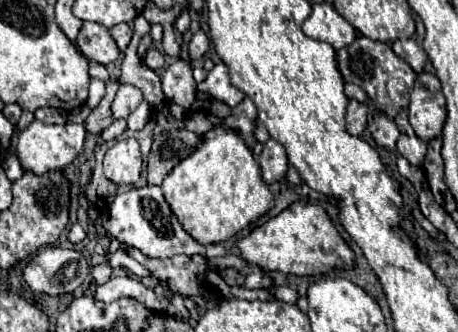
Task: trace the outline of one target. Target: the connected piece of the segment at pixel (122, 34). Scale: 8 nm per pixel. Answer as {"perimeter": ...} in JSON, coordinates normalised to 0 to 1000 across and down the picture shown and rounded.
{"perimeter":[[[255,72],[255,78],[247,78],[247,84],[238,84],[238,96],[242,96],[242,108],[247,108],[247,120],[255,127],[255,139],[260,139],[260,151],[269,157],[273,145],[277,145],[277,133],[282,133],[282,120],[286,120],[286,108],[290,108],[290,90],[286,90],[286,78],[282,72]]]}

